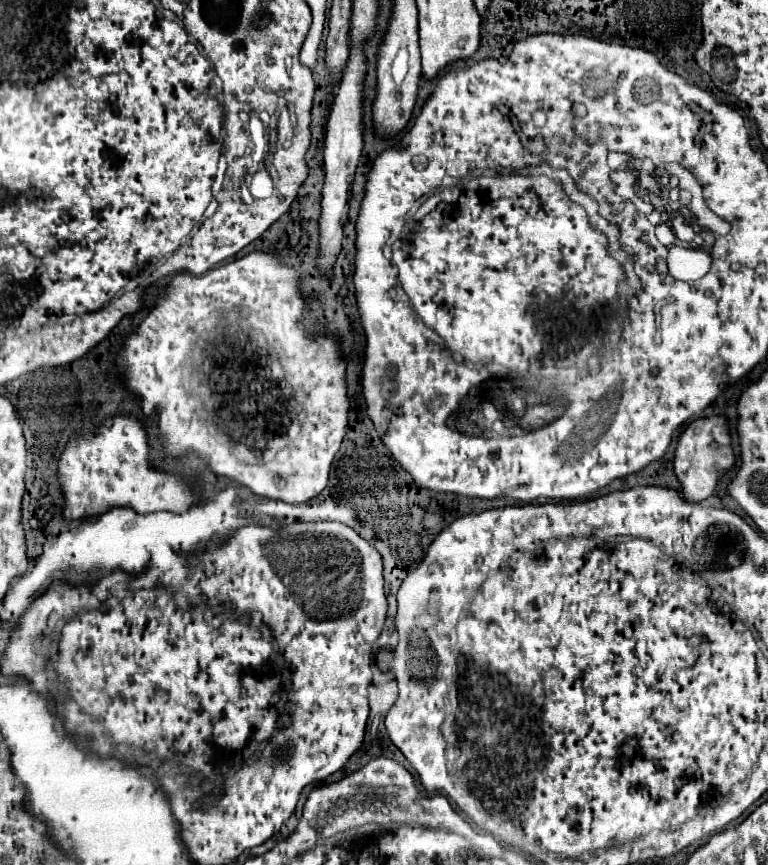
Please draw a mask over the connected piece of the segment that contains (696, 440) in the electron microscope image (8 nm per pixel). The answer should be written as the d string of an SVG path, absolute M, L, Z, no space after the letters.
M724 415L704 417L692 421L686 431L678 439L676 457L674 457L674 471L682 483L682 493L688 501L704 501L710 497L720 479L726 477L736 467L736 457L732 449L732 435L730 435L730 423Z

